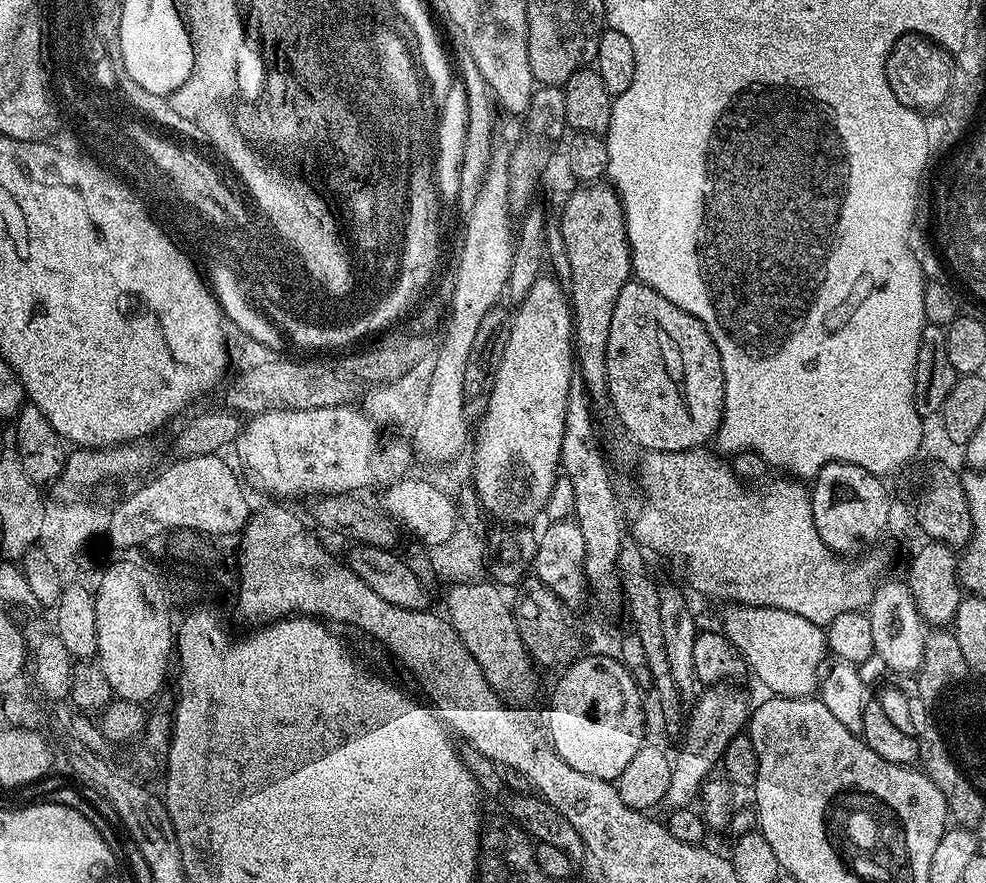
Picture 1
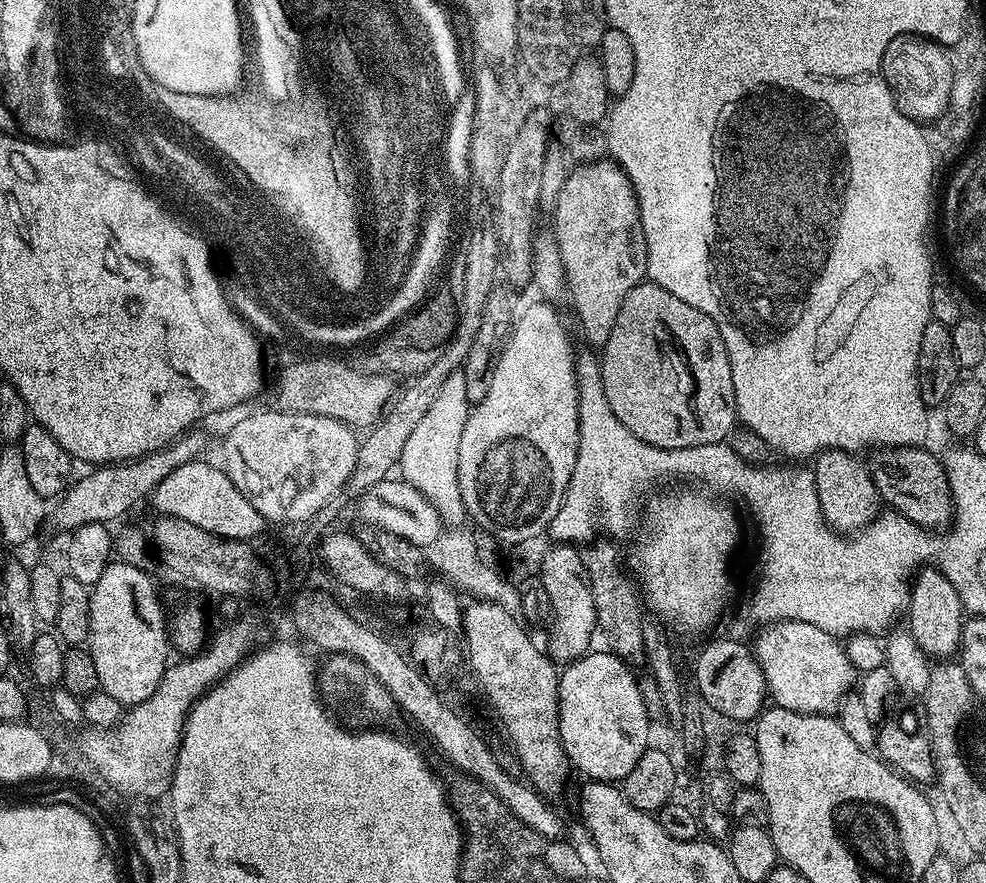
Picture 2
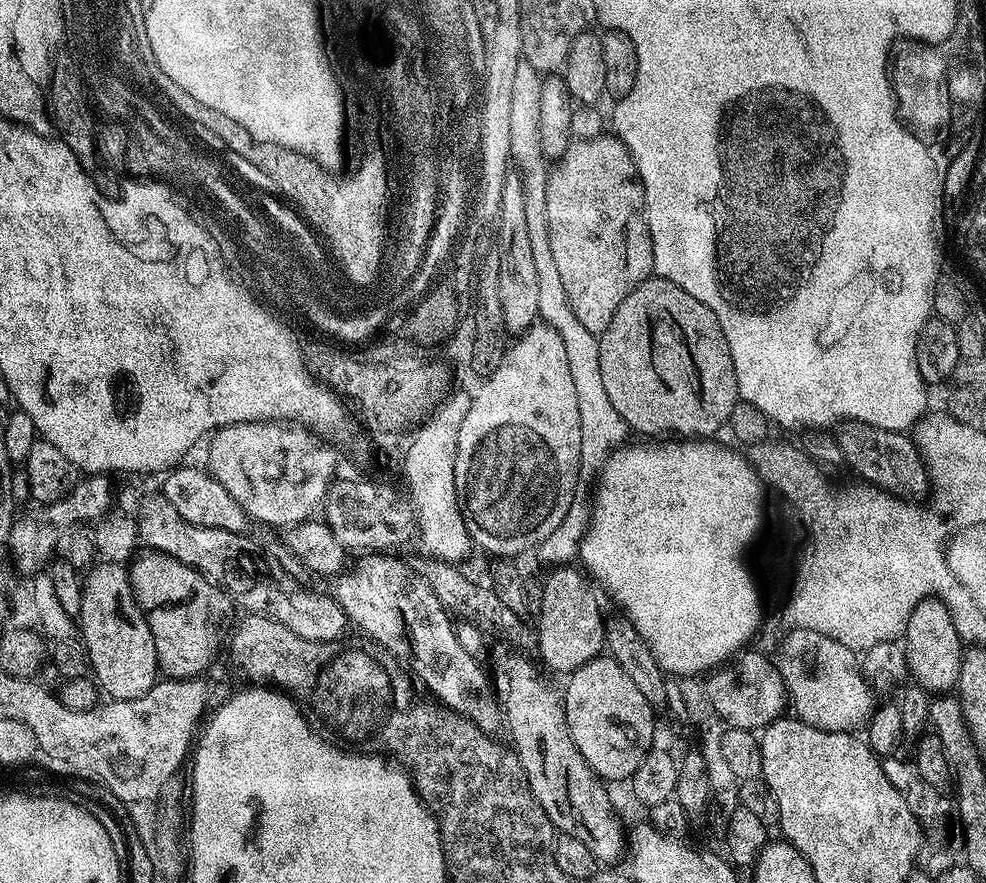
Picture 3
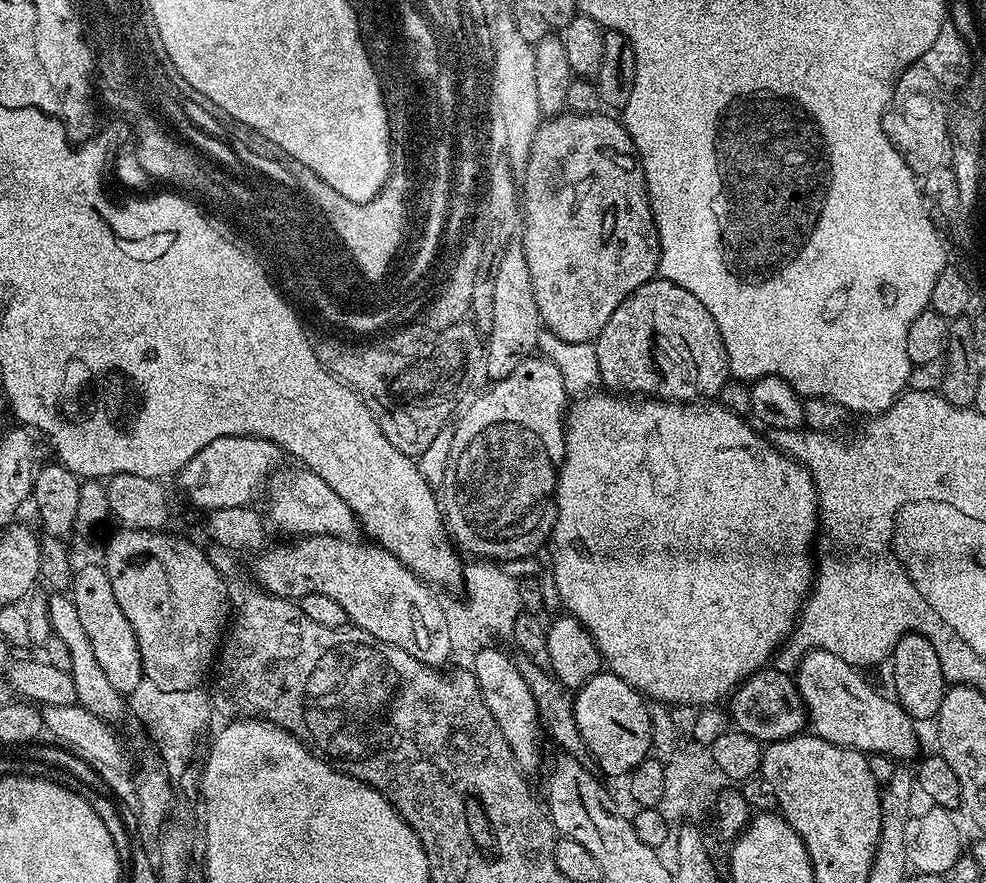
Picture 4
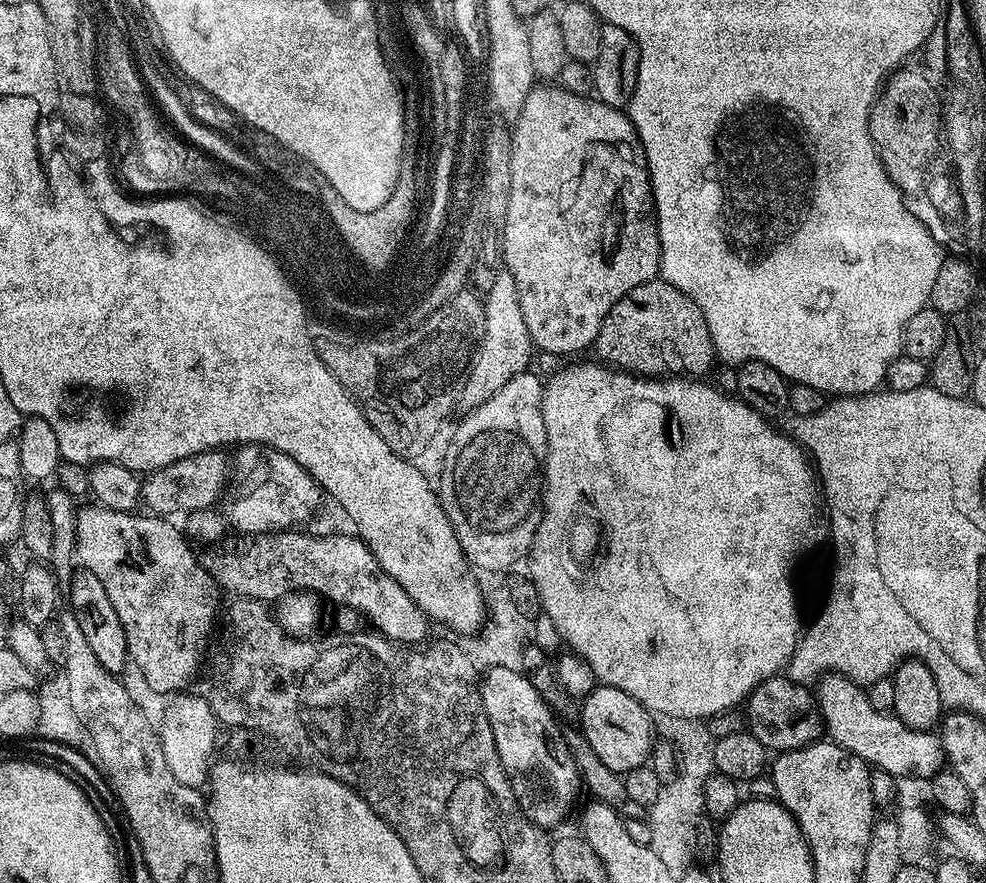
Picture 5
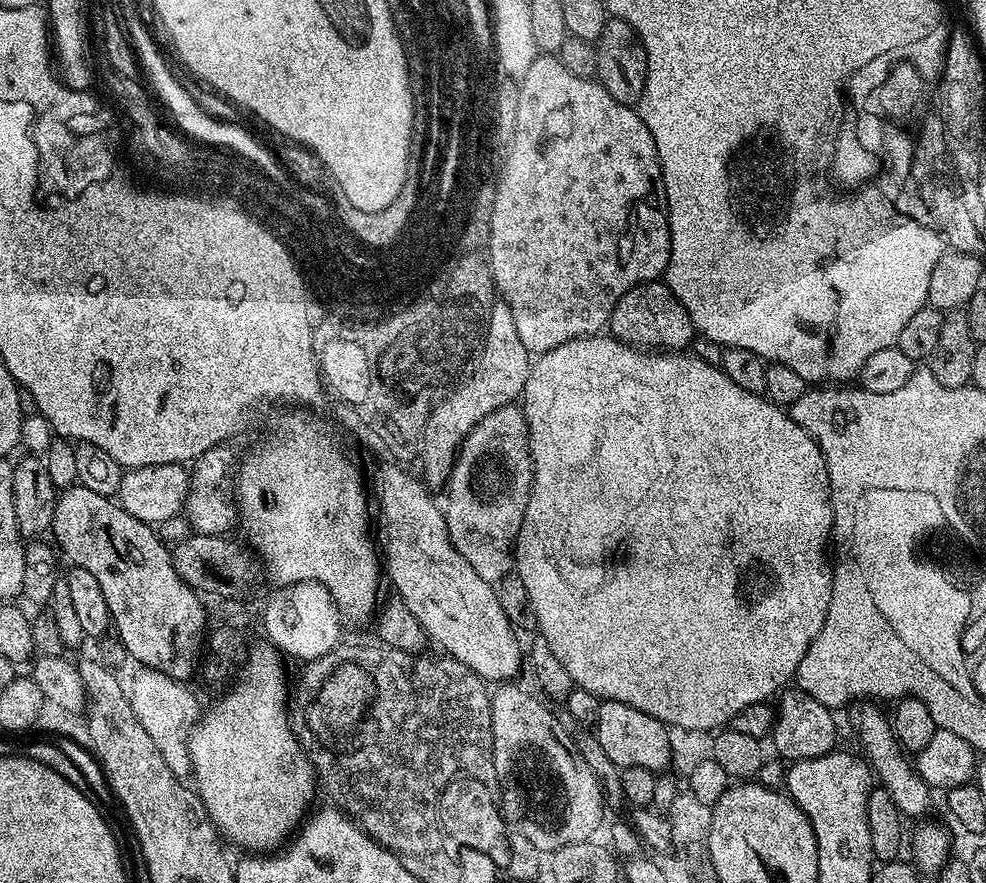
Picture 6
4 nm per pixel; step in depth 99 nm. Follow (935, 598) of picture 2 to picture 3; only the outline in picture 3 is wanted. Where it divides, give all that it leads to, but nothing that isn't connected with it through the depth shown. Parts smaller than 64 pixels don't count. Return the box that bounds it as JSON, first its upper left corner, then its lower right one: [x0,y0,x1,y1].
[902,600,962,694]

